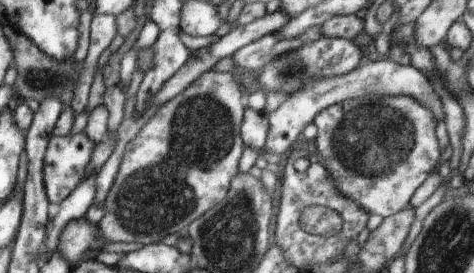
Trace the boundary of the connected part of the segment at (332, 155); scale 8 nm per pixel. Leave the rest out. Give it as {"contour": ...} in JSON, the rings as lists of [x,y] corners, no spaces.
{"contour":[[[407,96],[355,98],[329,106],[313,122],[318,131],[316,141],[319,153],[326,159],[326,167],[342,194],[354,199],[373,215],[384,218],[413,209],[409,205],[413,193],[429,177],[441,155],[435,137],[437,123],[426,107]]]}

